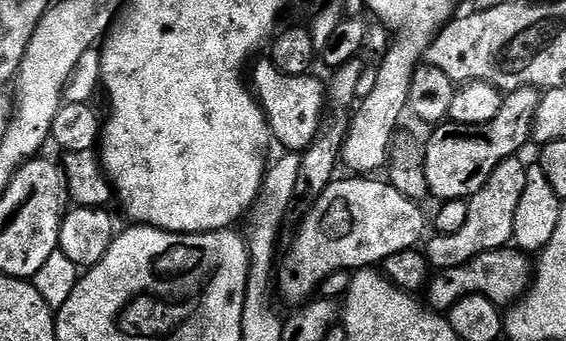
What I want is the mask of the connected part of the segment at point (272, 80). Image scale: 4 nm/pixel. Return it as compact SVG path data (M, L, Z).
M273 62L262 64L254 72L252 88L256 99L266 113L266 121L270 124L270 135L275 141L283 144L290 154L301 154L313 144L323 123L322 107L327 107L328 92L314 74L305 76L289 76L284 74Z

